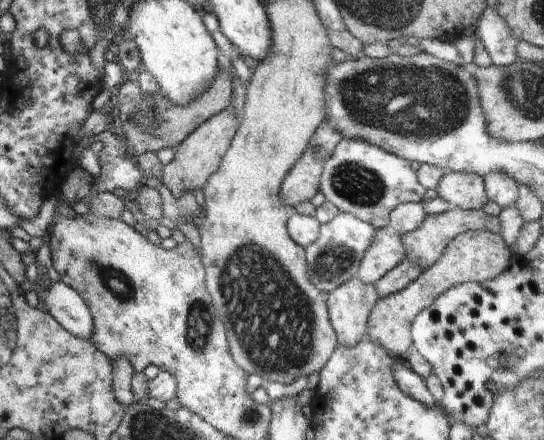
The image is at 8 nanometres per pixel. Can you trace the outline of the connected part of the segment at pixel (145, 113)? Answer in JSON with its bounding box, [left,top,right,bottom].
[113,65,234,157]

